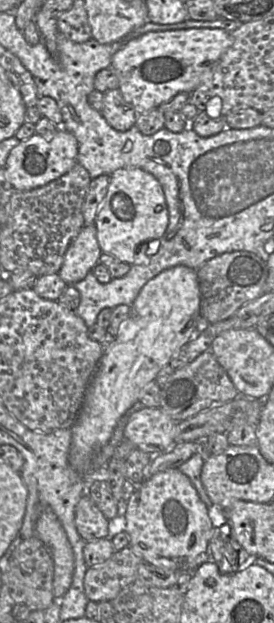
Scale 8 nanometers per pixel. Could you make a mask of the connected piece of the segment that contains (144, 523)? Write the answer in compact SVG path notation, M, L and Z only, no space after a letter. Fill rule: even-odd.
M173 467L158 472L150 479L136 484L125 511L125 530L130 538L130 547L144 562L166 569L195 573L196 569L208 561L206 554L213 526L209 509L201 500L189 477Z

